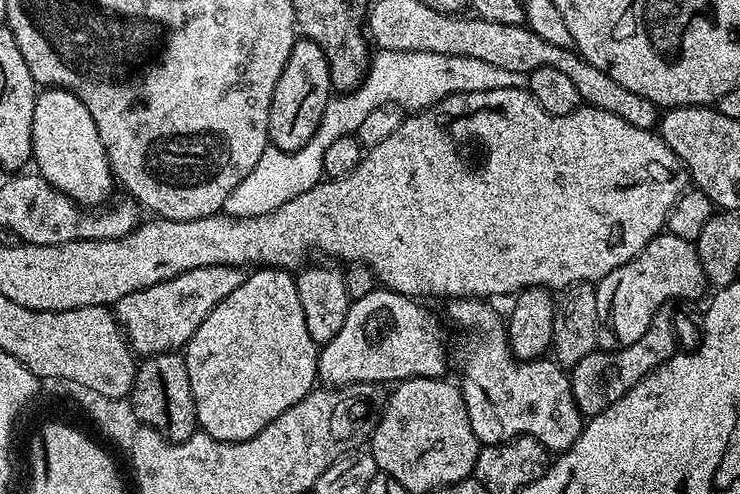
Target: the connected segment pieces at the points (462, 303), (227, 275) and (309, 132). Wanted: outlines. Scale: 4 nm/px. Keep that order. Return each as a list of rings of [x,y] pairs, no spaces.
[[[452,298],[447,304],[449,318],[460,320],[461,326],[471,333],[464,344],[464,361],[460,364],[461,380],[458,380],[458,387],[464,395],[466,410],[470,414],[470,426],[481,445],[501,444],[514,439],[515,436],[533,436],[552,454],[562,453],[570,446],[574,446],[574,442],[584,429],[586,418],[578,410],[578,402],[574,402],[569,373],[552,358],[517,358],[508,345],[505,321],[488,305],[491,303],[487,299]]]
[[[215,264],[214,266],[202,266],[198,270],[184,272],[178,278],[170,278],[150,286],[146,290],[138,290],[134,294],[126,294],[114,306],[114,315],[128,341],[132,345],[133,352],[137,357],[157,356],[163,352],[175,352],[183,349],[188,340],[202,326],[204,319],[246,278],[245,273],[239,268],[232,267],[231,264]]]
[[[307,38],[297,39],[290,50],[290,58],[286,58],[286,66],[278,78],[278,86],[274,86],[274,98],[270,102],[268,139],[271,147],[283,152],[293,152],[306,146],[306,142],[314,138],[322,122],[322,114],[333,95],[330,62],[322,46]]]

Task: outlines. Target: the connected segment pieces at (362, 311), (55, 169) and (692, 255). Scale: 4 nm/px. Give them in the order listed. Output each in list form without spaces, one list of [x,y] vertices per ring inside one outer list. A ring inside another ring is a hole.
[[[378,286],[370,294],[364,295],[362,298],[351,301],[348,305],[348,313],[346,314],[346,322],[342,322],[342,330],[338,330],[338,334],[334,334],[334,338],[330,338],[330,342],[323,345],[318,352],[318,376],[325,385],[343,386],[346,384],[378,384],[387,385],[387,380],[391,382],[399,382],[409,380],[410,378],[434,378],[435,376],[443,377],[444,372],[444,355],[447,354],[448,348],[444,345],[444,328],[440,325],[440,320],[428,308],[423,308],[419,299],[404,296],[400,292],[393,292],[392,289]]]
[[[45,87],[36,97],[34,106],[34,126],[32,127],[32,160],[36,164],[35,171],[44,177],[44,181],[53,184],[63,196],[68,196],[81,206],[104,206],[109,203],[108,195],[114,188],[112,167],[106,154],[106,146],[102,138],[98,138],[98,126],[94,126],[94,118],[90,118],[90,110],[82,106],[82,102],[65,88]]]
[[[667,234],[656,236],[633,260],[618,266],[618,270],[610,270],[610,274],[603,276],[595,285],[598,306],[597,345],[606,352],[634,346],[634,342],[646,334],[646,326],[650,326],[656,311],[672,302],[668,300],[696,300],[703,294],[704,288],[706,281],[695,243]]]

